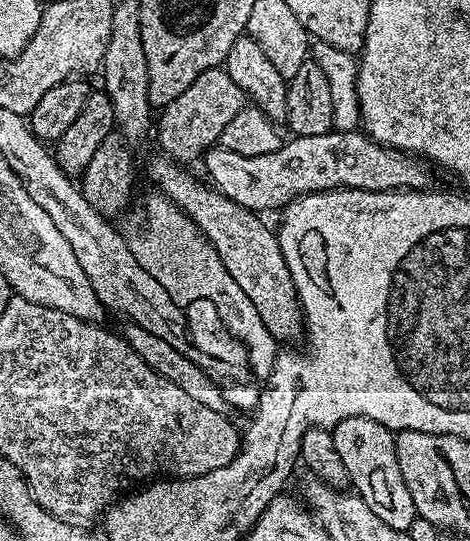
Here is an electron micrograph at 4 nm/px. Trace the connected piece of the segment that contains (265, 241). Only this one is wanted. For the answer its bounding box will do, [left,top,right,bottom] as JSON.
[153,158,303,342]

